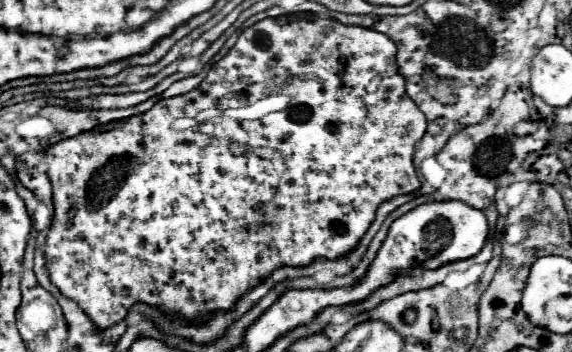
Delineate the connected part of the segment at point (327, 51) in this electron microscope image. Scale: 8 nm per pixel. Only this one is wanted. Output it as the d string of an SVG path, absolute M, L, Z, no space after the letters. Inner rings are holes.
M287 17L283 21L263 19L239 35L235 47L227 53L227 57L223 57L209 69L207 77L197 89L179 97L161 99L143 115L97 125L95 129L85 131L85 135L75 135L71 139L59 141L45 151L45 161L49 165L47 175L51 179L53 205L55 205L55 215L49 227L47 249L45 249L45 267L49 279L61 291L63 297L73 299L81 307L81 311L93 321L93 325L101 329L107 329L123 321L127 311L135 303L149 303L161 309L161 313L167 317L181 315L187 323L199 325L209 317L213 317L217 311L225 311L225 313L233 311L237 307L237 301L247 293L247 289L259 285L279 267L285 265L307 267L319 259L335 261L339 257L349 255L359 245L361 237L367 233L371 223L375 221L375 213L381 203L421 189L421 181L413 165L413 153L415 153L415 145L421 141L425 131L427 131L427 119L419 111L419 107L405 95L405 79L397 67L397 45L387 35L367 27L349 27L335 19L323 19L323 17L309 17L309 19ZM273 91L283 91L293 97L289 109L279 113L269 113L259 121L215 123L213 135L217 137L217 145L213 147L205 147L213 135L201 135L199 131L169 131L169 125L177 117L195 117L199 111L211 107L219 107L219 109L245 107L251 105L255 99L271 95ZM229 137L235 137L235 143L229 143ZM261 149L271 149L273 151L271 159L251 153ZM261 205L267 205L265 221L257 213Z

